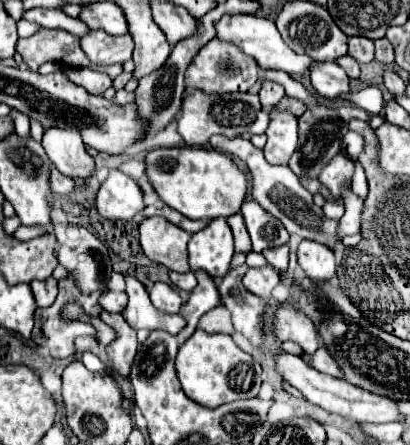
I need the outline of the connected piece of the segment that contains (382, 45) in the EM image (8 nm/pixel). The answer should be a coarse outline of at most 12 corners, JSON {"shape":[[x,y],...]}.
{"shape":[[385,38],[375,42],[375,60],[393,64],[393,48]]}

